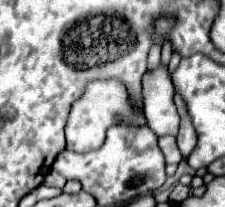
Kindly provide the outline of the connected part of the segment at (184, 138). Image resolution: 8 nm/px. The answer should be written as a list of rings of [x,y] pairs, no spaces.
[[[175,92],[175,104],[177,104],[177,112],[181,116],[181,126],[179,126],[179,134],[177,134],[177,144],[179,144],[179,150],[181,154],[187,158],[193,148],[195,148],[195,142],[197,142],[197,136],[195,136],[195,128],[191,124],[191,118],[187,114],[187,108],[185,108],[185,102],[183,98]]]

